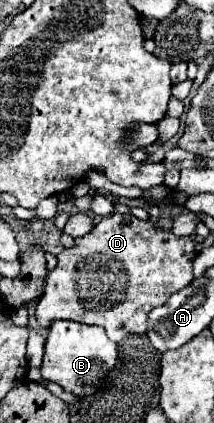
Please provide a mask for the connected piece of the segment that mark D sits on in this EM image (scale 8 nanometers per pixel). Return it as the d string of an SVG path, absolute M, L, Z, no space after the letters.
M113 213L113 215L105 217L105 219L101 219L85 237L75 239L75 243L77 243L75 247L65 249L65 251L57 257L59 263L57 263L57 267L55 267L53 271L49 271L47 285L45 285L45 293L43 293L43 297L37 301L35 317L37 317L37 325L39 325L41 329L49 329L49 327L53 325L53 321L57 321L57 319L67 319L67 321L77 321L77 323L87 323L87 325L99 325L99 327L103 327L103 329L107 331L107 335L109 335L111 341L119 343L125 335L141 335L141 333L145 333L145 331L147 331L147 313L149 313L153 307L159 307L159 305L167 303L167 299L169 299L173 293L185 289L185 287L193 281L193 259L195 259L195 243L193 243L193 239L191 239L191 237L177 237L177 235L173 235L169 229L157 227L157 225L153 225L151 221L141 221L141 219L137 219L137 217L129 215L129 213Z

